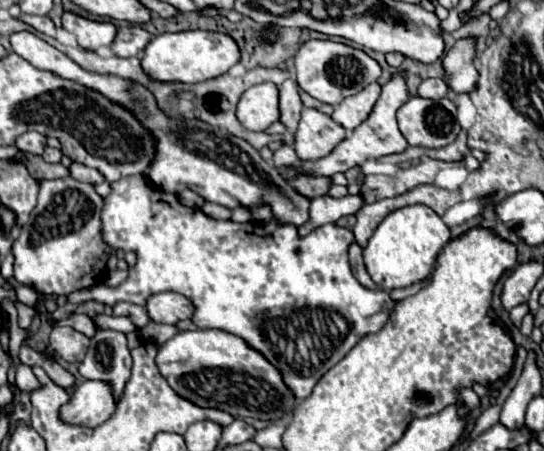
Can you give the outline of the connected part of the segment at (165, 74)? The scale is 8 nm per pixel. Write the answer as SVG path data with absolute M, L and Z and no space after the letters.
M187 30L175 34L159 34L151 38L141 56L143 72L155 82L205 82L209 78L225 74L233 64L239 62L239 50L233 38L219 32Z

